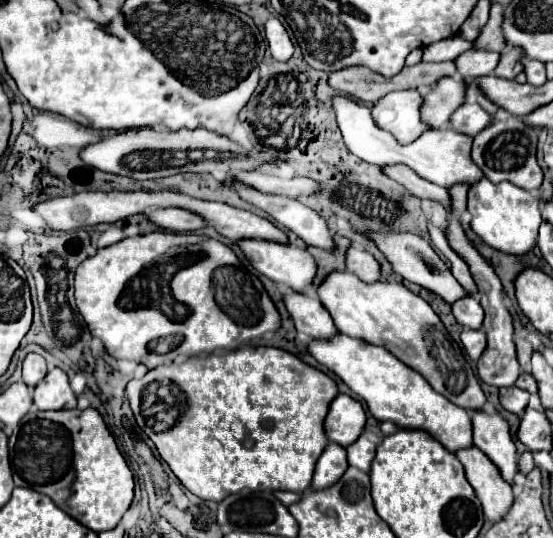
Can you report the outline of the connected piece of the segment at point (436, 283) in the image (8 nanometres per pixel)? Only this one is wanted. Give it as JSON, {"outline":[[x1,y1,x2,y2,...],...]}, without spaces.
{"outline":[[367,234,367,236,377,242,379,250,387,256,387,260,393,266,393,270,401,278,439,294,449,304,453,304,455,300,465,296,465,290,451,276,451,270,447,268,447,264,437,256,437,252,431,248,431,244,427,240,423,240,421,236,415,236,415,234,387,234,387,236,383,236,383,234]]}

